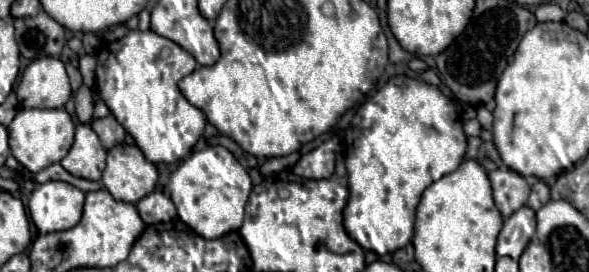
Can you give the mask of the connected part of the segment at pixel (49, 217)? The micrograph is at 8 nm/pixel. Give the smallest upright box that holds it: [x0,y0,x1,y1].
[28,182,84,234]

